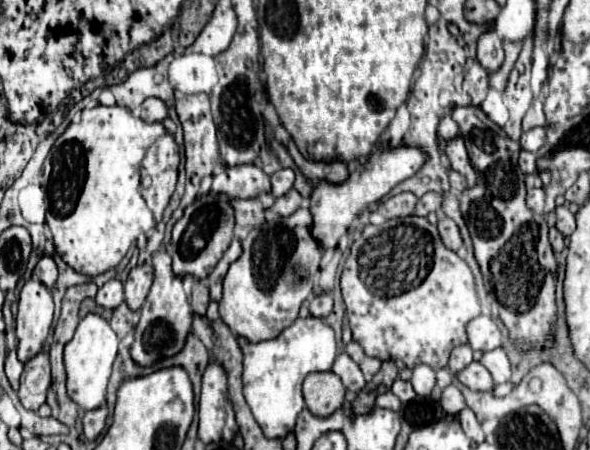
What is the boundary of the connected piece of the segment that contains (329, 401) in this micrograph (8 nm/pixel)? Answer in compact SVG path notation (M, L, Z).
M315 372L303 382L303 398L315 416L329 416L344 404L345 388L335 372Z

